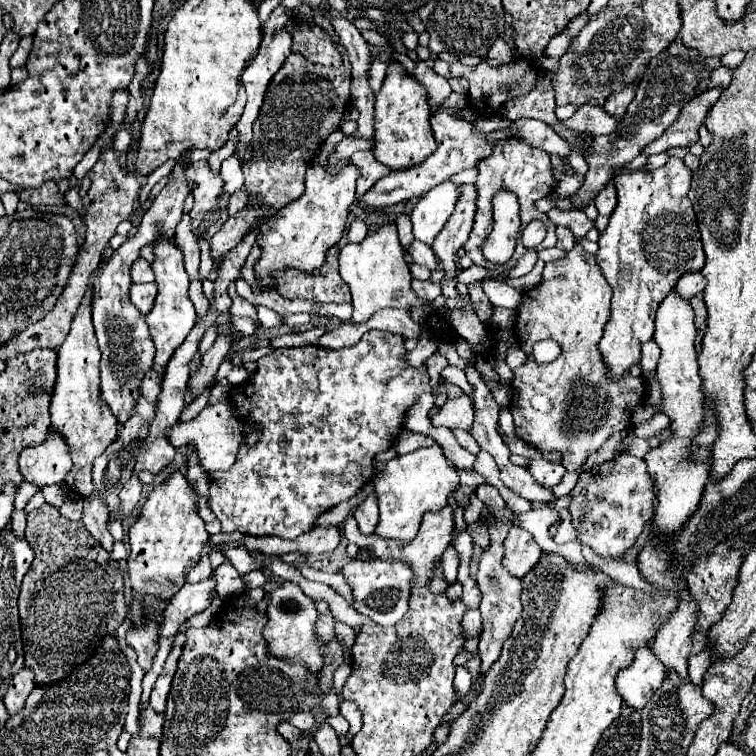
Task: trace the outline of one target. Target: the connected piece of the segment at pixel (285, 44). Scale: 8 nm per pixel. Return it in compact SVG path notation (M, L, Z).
M279 5L279 7L273 9L271 17L269 17L269 19L265 21L265 25L263 25L263 41L261 41L261 47L259 47L255 59L253 59L253 61L245 67L245 71L243 71L243 85L245 85L245 91L247 91L247 105L245 105L245 111L243 111L243 115L241 115L239 123L237 123L237 129L239 129L239 133L241 133L241 139L237 141L237 149L235 149L235 151L241 155L241 165L243 165L247 159L251 159L251 155L249 155L249 151L251 151L251 139L253 139L251 129L253 129L253 123L255 123L255 119L257 119L257 113L259 113L259 107L261 107L265 89L267 89L271 77L279 71L279 67L283 65L283 61L285 61L287 55L291 53L291 35L289 35L289 31L285 29L285 25L289 23L291 17L293 17L291 9L287 9L287 7L283 7L283 5Z

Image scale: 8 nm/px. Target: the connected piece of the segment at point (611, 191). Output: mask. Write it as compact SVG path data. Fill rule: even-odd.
M609 183L601 193L599 197L595 197L595 205L597 205L597 211L599 215L605 215L609 217L617 205L617 191L615 191L615 185Z

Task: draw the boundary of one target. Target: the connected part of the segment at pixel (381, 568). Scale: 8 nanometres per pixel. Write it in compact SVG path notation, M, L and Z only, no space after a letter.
M379 557L369 561L355 559L345 565L343 575L355 595L353 607L365 617L369 617L371 621L375 621L377 625L391 627L397 621L401 621L403 615L407 613L409 599L411 599L411 579L415 579L415 573L411 571L411 567L407 567L407 563L379 559Z

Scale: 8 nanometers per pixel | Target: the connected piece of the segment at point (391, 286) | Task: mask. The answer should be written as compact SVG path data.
M365 211L363 213L365 223L369 225L369 233L361 243L349 243L341 249L341 257L339 257L339 273L343 277L343 281L349 285L351 289L351 297L353 297L353 323L363 323L367 321L375 311L385 309L385 307L419 307L425 301L417 299L415 293L411 291L411 273L407 263L403 261L403 247L399 243L397 237L397 225L393 221L393 217L389 213L383 211Z

